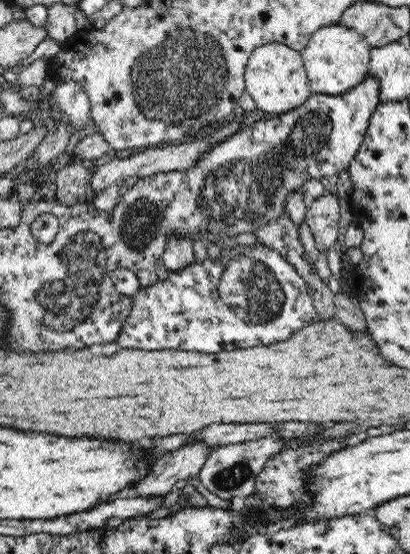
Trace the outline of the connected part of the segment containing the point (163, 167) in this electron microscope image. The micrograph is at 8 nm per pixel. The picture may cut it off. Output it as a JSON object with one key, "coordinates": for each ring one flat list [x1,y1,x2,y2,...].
{"coordinates":[[229,123,224,127,219,128,213,132,207,139,202,141,194,141,189,143,175,143,173,145,164,146,164,148,149,148,146,151,129,156,128,158,114,158,112,161,105,163,98,167,98,170,92,173,92,177,89,181,89,188,92,190,92,194,100,194,105,189,109,188,113,184,121,183,123,181,131,182,134,178,149,177,155,173,161,173,161,171,171,171,171,169,189,169,199,155,203,155,203,151,207,151,211,145,231,137,233,133,237,133,241,129,239,123]]}

